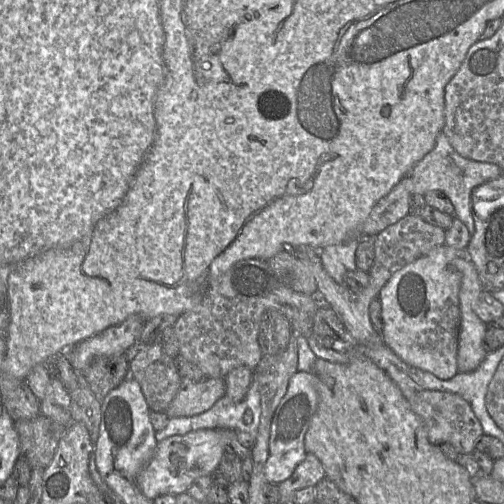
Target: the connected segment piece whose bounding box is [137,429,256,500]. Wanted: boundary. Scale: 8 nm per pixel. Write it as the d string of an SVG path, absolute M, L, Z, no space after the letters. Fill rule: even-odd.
M199 429L158 442L153 457L137 477L140 490L150 500L165 494L177 496L186 492L196 479L212 475L226 453L226 445L235 437L249 449L252 449L256 442L256 438L249 433L232 429Z

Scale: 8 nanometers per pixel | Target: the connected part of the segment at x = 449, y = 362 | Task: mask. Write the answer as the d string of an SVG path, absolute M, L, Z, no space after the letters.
M446 244L397 271L379 293L382 308L382 339L402 361L430 372L439 379L449 380L459 371L457 367L458 336L461 323L459 291L460 274L449 270L449 263L456 257L467 257L467 251L459 251Z

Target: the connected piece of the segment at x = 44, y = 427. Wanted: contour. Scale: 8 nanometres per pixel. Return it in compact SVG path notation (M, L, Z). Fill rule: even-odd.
M43 414L33 419L20 419L14 422L15 429L19 436L20 456L30 464L31 468L46 468L51 463L60 439L67 430L67 427Z

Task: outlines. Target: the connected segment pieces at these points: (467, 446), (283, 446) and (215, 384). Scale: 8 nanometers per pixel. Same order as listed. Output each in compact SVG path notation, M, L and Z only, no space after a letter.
M424 390L409 398L408 402L412 411L425 425L430 443L436 445L448 442L459 454L472 454L475 451L475 440L484 434L483 429L471 405L460 395L437 390Z
M297 371L291 377L287 391L272 419L268 446L269 456L264 467L268 483L279 484L287 480L295 468L305 460L307 453L304 438L317 407L318 394L314 387L313 375L309 372Z
M183 378L176 396L164 413L169 418L197 415L209 410L225 394L224 378L206 378L200 382Z

